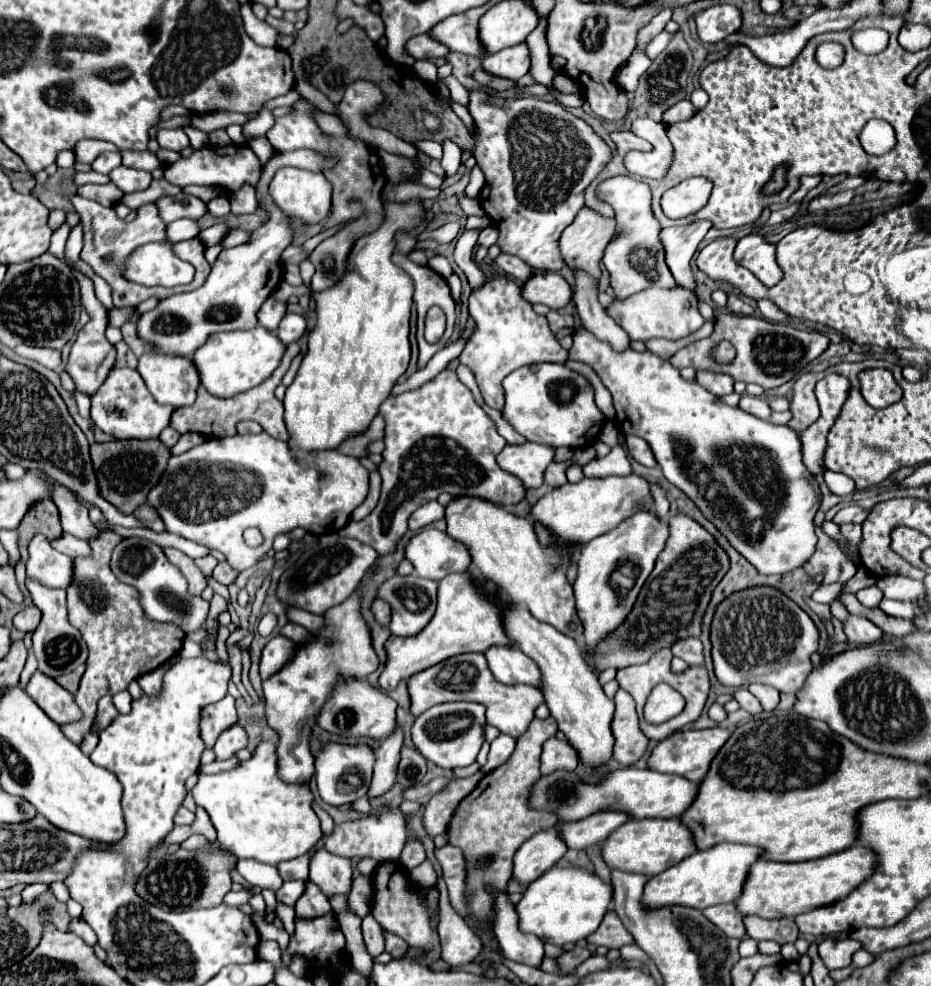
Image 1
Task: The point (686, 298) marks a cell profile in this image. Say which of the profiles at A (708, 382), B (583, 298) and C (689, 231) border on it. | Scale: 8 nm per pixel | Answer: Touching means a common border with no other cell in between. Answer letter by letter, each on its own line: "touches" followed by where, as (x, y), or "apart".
A: apart
B: touches (617, 324)
C: touches (683, 286)

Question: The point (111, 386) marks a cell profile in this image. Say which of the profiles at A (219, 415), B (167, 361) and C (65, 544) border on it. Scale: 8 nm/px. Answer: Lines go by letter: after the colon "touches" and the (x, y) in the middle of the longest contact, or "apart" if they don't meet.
A: touches (171, 416)
B: touches (150, 392)
C: apart

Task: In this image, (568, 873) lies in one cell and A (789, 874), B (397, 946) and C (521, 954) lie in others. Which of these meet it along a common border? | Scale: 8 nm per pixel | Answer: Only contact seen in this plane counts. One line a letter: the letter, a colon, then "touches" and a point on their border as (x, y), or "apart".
A: apart
B: apart
C: touches (522, 931)

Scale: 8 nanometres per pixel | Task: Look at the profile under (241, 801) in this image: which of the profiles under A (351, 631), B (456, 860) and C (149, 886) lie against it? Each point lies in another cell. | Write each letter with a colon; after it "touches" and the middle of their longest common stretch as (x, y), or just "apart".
A: touches (278, 775)
B: apart
C: touches (232, 852)

